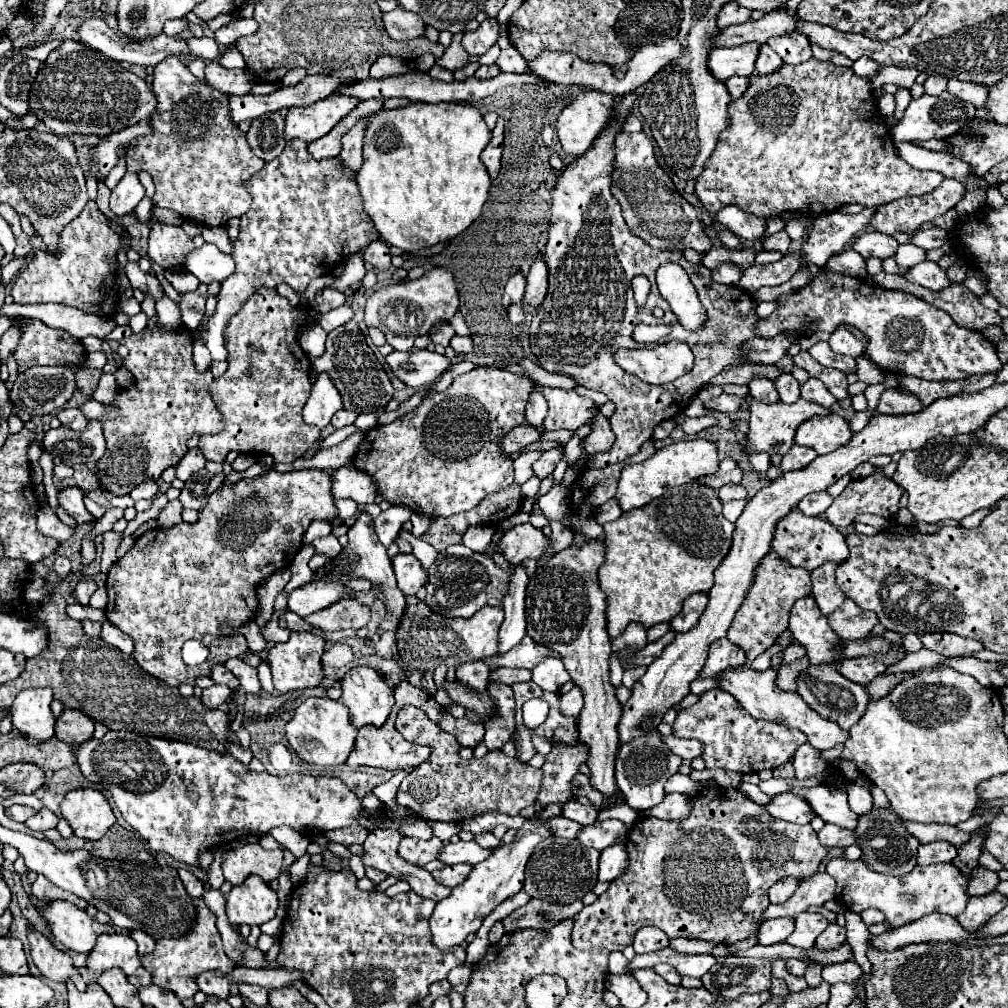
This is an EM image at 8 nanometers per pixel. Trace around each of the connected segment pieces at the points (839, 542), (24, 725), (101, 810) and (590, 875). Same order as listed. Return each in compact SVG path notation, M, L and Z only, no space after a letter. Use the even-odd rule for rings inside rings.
M798 509L790 511L776 523L772 551L776 555L780 555L782 559L786 559L786 563L792 563L792 567L802 567L808 571L814 571L816 567L820 567L826 561L842 563L848 557L848 547L846 547L844 535L834 525L830 525L822 517L808 517Z
M50 687L44 689L26 689L20 691L10 707L12 723L16 731L26 733L32 743L42 743L54 735L54 723L50 703L52 703Z
M98 789L70 791L60 809L74 833L84 839L100 839L116 823L106 797Z
M548 837L544 839L532 853L528 865L526 865L526 881L524 891L530 897L568 905L574 901L580 901L588 891L596 885L596 873L598 873L598 857L600 851L584 847L578 839L562 839L562 837Z

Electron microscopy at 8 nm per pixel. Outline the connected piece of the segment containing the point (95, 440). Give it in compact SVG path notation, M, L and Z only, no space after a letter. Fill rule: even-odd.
M92 421L84 433L76 433L64 425L50 429L44 435L42 447L52 457L60 457L66 465L96 463L106 453L100 421Z

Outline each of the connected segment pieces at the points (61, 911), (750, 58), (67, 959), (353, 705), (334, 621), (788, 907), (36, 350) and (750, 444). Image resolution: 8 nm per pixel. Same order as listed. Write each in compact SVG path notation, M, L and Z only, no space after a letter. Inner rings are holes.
M52 901L50 907L38 911L48 921L54 937L76 953L88 953L102 933L114 933L112 925L94 921L86 911L68 901Z
M744 43L728 49L712 49L708 55L708 69L720 81L726 81L732 75L748 77L754 69L758 47L758 43Z
M28 929L28 941L32 947L32 961L40 969L40 973L52 981L66 983L76 975L76 967L72 965L72 957L66 951L54 947L54 943L40 931Z
M354 667L342 677L340 701L350 709L352 725L376 725L380 727L394 705L392 689L384 683L384 677L372 667Z
M346 595L346 599L338 599L338 603L332 603L314 615L306 615L304 621L324 631L360 629L370 621L370 607L362 607L358 599L350 599L350 595Z
M816 873L810 879L800 881L796 893L786 903L768 905L760 921L772 919L772 917L796 917L802 911L806 911L810 905L822 907L826 901L834 899L834 891L836 891L834 879L830 879L828 873Z
M28 319L14 357L18 361L18 369L26 371L34 365L80 365L86 359L86 351L70 333L52 329L38 319Z
M751 398L749 405L750 419L749 419L749 431L746 433L746 445L744 445L744 453L746 455L754 455L754 453L768 453L770 457L772 455L780 455L784 457L790 447L794 445L794 431L796 427L814 417L814 415L826 415L828 409L824 407L818 407L818 403L810 403L806 399L798 399L796 403L758 403L754 398Z

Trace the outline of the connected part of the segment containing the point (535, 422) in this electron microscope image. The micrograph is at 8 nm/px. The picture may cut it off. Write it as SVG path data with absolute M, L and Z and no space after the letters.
M534 391L526 403L526 423L530 423L532 427L538 427L538 429L544 429L542 423L544 423L544 417L546 417L546 399L540 391Z

